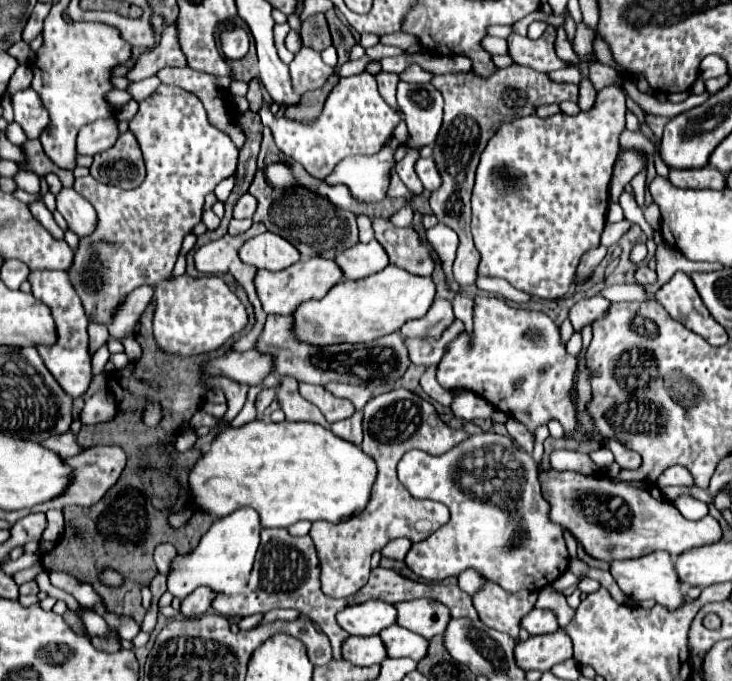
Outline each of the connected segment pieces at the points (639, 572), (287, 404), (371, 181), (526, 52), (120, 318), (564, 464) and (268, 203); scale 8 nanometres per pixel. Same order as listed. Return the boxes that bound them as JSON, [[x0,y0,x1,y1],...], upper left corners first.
[[611,553,685,609],[277,377,330,428],[325,137,399,203],[507,27,565,73],[107,285,153,340],[549,449,597,475],[249,153,359,259]]

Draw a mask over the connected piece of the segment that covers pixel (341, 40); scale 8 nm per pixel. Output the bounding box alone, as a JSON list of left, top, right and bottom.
[325,9,357,65]

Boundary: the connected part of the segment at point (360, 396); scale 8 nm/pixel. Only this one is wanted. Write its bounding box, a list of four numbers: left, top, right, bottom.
[326,382,371,410]

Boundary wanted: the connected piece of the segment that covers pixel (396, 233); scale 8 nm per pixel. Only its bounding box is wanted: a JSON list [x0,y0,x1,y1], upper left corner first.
[373,219,435,277]

